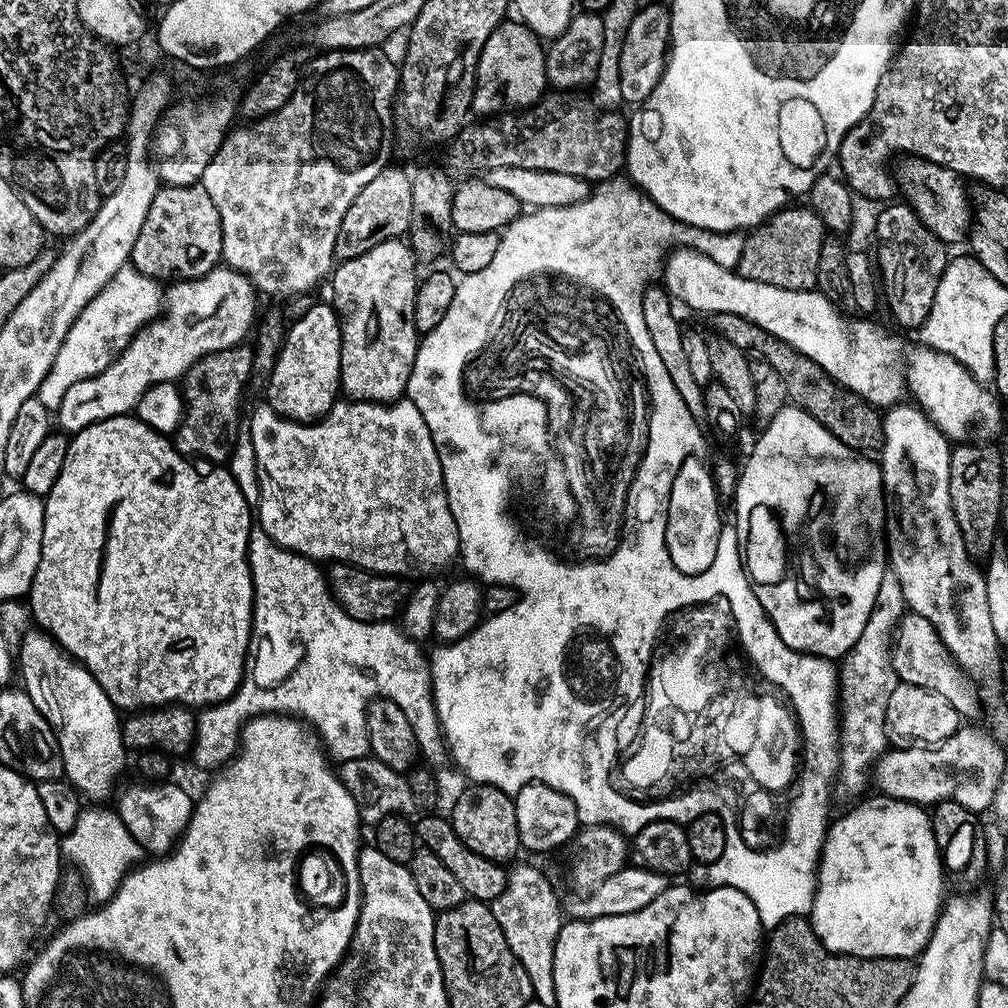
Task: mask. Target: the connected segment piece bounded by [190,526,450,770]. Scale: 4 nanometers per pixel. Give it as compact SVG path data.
M259 526L253 527L248 539L248 565L256 599L244 678L230 699L211 705L197 715L196 741L192 743L190 760L200 768L223 768L237 755L245 724L261 714L295 716L315 729L333 761L357 760L369 755L366 714L368 703L379 698L394 702L404 711L416 735L419 751L429 760L425 760L429 765L449 763L450 753L432 697L432 666L417 641L410 639L395 623L367 624L358 618L350 618L332 597L321 565L280 547Z

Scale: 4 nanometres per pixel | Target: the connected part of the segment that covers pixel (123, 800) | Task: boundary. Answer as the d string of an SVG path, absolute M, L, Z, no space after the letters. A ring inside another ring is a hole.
M171 781L139 782L126 787L118 798L117 816L122 818L131 836L139 842L140 847L152 856L167 855L180 839L185 826L192 817L195 799L182 787Z

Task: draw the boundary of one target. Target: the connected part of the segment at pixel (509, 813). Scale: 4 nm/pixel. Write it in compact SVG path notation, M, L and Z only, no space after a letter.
M493 784L467 785L469 788L456 800L450 811L450 819L456 836L474 854L482 854L482 858L490 858L497 862L511 861L515 852L521 851L518 838L518 814L515 799L509 793L496 788Z

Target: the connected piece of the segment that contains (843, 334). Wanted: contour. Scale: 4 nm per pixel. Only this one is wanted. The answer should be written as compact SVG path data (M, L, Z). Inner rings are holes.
M677 247L663 261L662 284L667 289L668 295L673 301L685 304L696 312L708 312L715 314L738 314L738 318L746 318L754 326L762 331L769 332L774 338L794 346L806 358L810 358L818 365L827 376L832 377L841 389L852 392L862 400L867 400L873 406L891 406L901 399L904 392L904 376L908 379L908 388L912 391L911 399L929 416L938 426L938 430L944 433L952 442L964 442L969 439L972 428L980 432L996 432L1000 428L1000 411L1002 405L993 389L976 380L952 356L936 352L932 348L915 346L908 352L908 365L903 368L900 365L900 352L896 349L896 340L887 336L884 332L876 332L871 324L871 319L860 318L851 324L820 290L786 290L778 286L770 286L766 282L758 282L740 275L739 271L723 268L714 262L704 252L695 252L693 248Z

